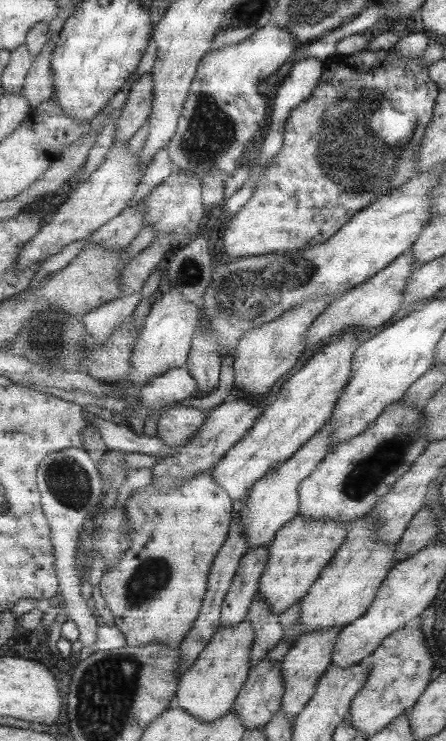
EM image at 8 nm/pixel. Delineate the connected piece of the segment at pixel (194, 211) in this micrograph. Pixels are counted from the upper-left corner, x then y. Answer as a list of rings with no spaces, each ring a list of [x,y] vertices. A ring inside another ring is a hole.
[[[175,169],[169,177],[158,187],[152,189],[144,199],[144,214],[146,214],[145,224],[154,224],[154,230],[157,232],[170,233],[169,256],[179,251],[185,244],[191,242],[194,238],[203,233],[203,224],[205,223],[206,208],[202,202],[202,187],[199,178],[188,176],[182,170]]]

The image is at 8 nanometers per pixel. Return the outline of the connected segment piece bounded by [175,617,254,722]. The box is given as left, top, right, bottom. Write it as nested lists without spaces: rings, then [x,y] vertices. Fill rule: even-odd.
[[[248,617],[237,625],[224,626],[216,631],[206,648],[198,654],[196,662],[182,674],[175,704],[202,722],[214,722],[216,718],[233,710],[234,702],[251,670],[249,662],[252,643],[254,630]]]

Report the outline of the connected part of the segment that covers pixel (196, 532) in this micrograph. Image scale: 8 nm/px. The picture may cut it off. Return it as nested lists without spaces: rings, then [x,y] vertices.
[[[214,467],[184,480],[180,486],[174,486],[174,490],[158,490],[154,484],[148,484],[128,496],[123,514],[129,523],[130,546],[120,556],[118,564],[104,572],[100,583],[115,618],[113,623],[124,632],[126,645],[162,644],[176,648],[185,640],[209,592],[210,569],[229,539],[234,520],[232,502],[229,492],[214,479]]]

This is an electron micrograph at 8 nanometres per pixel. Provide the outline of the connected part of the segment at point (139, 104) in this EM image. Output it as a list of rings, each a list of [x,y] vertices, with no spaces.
[[[144,73],[131,86],[125,106],[119,111],[116,119],[115,142],[130,140],[142,126],[147,124],[153,112],[154,78]]]

